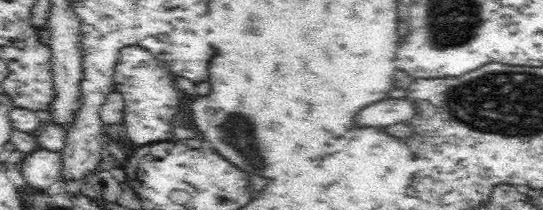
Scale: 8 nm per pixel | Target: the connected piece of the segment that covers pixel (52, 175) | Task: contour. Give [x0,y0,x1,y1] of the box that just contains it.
[21,147,62,189]

